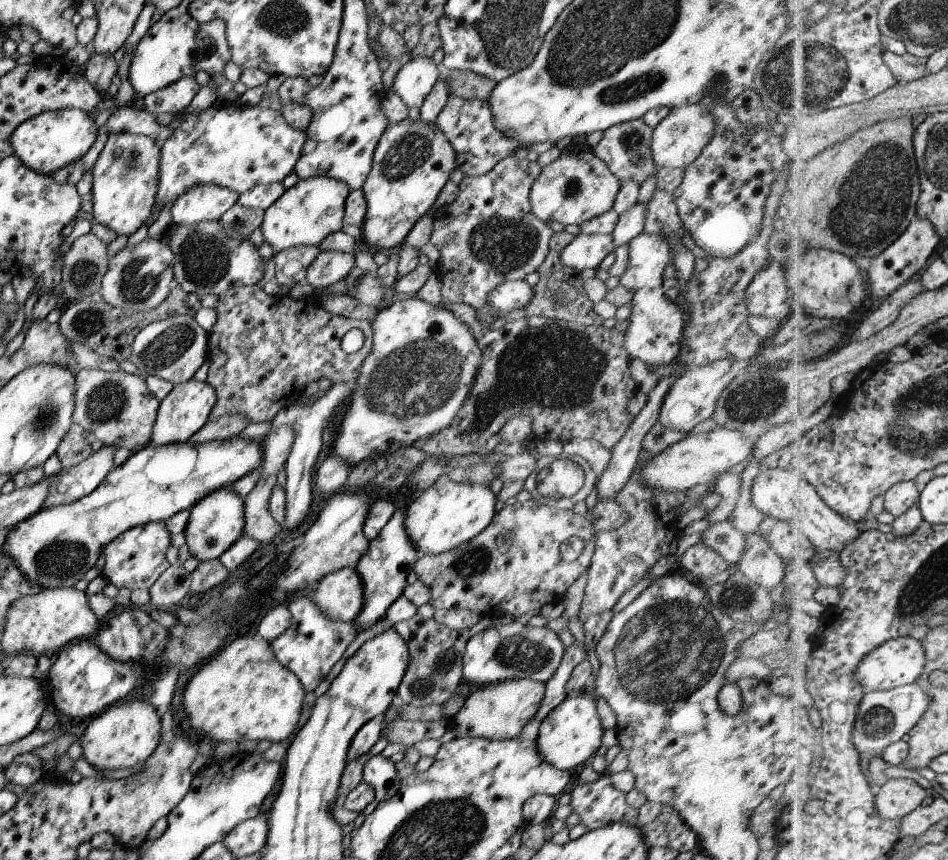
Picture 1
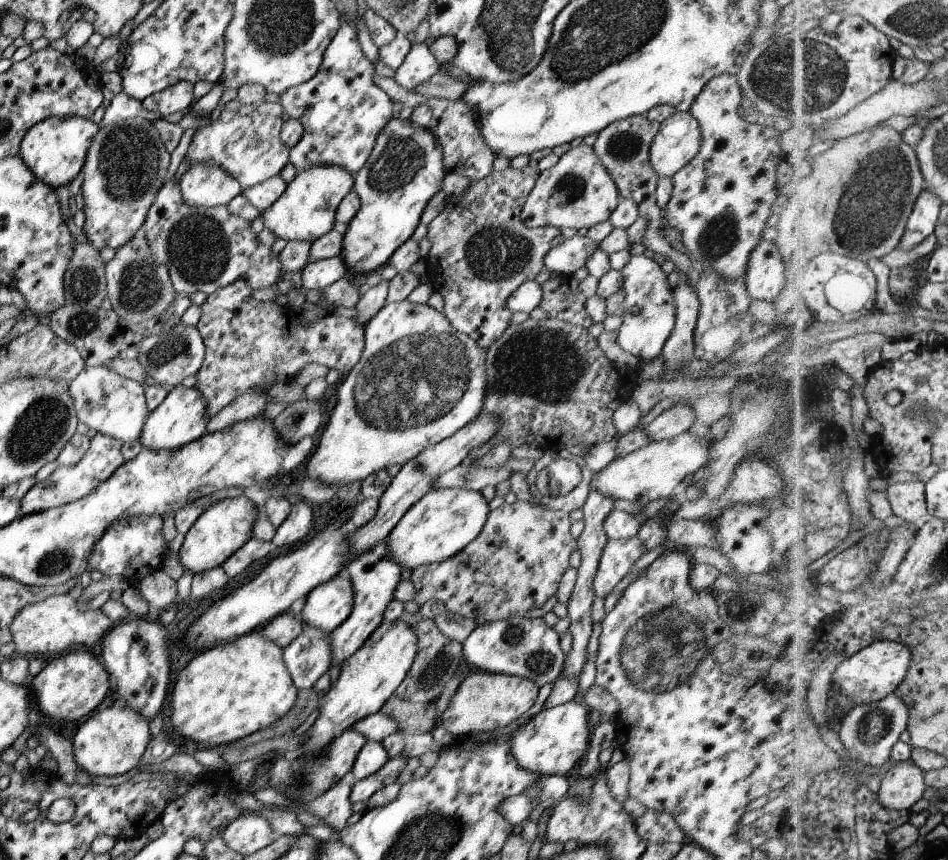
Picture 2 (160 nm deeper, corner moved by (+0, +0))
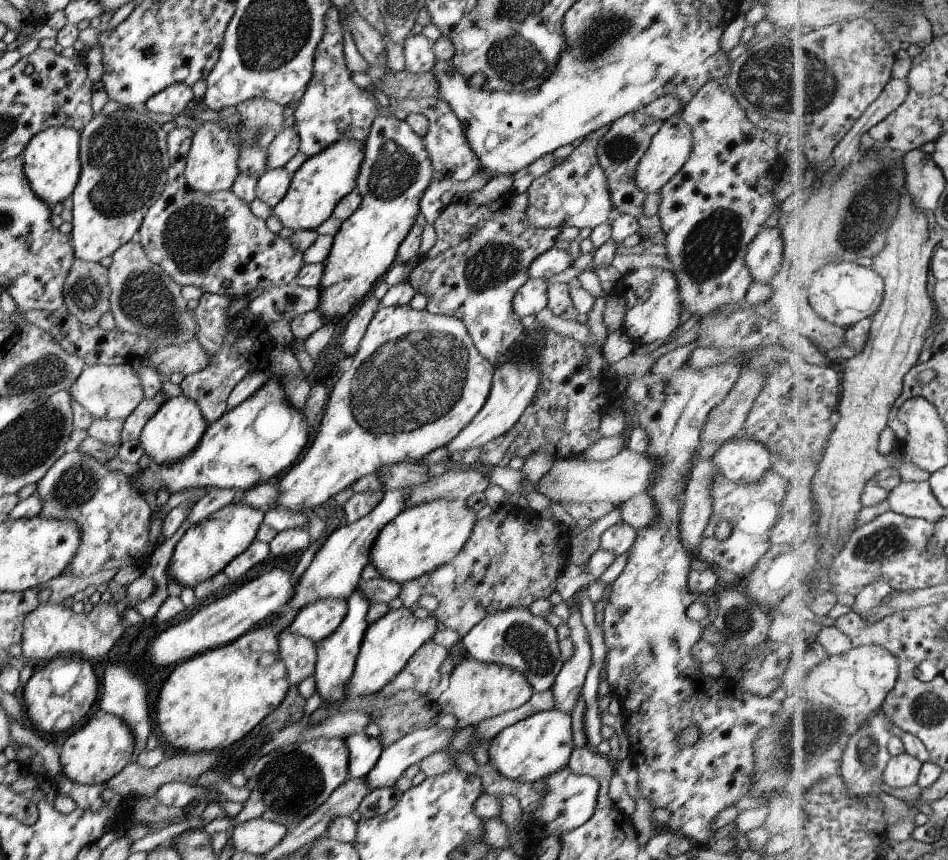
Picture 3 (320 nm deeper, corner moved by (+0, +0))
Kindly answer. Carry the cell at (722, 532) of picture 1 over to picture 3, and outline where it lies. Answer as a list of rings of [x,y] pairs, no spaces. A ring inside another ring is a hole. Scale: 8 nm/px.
[[[645,493],[631,496],[618,506],[621,521],[635,530],[653,524],[653,520],[657,518],[657,506],[651,496]]]

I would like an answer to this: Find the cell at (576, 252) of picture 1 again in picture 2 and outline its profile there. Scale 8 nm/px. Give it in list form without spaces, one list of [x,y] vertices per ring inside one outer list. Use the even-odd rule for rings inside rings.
[[[574,235],[545,253],[542,258],[542,268],[550,273],[570,276],[575,269],[584,266],[585,260],[595,247],[586,236]]]

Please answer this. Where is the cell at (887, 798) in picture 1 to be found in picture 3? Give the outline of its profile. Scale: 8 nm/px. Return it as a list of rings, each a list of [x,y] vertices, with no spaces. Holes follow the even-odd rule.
[[[907,751],[899,756],[892,756],[885,770],[885,783],[891,788],[918,784],[923,766],[919,758]]]

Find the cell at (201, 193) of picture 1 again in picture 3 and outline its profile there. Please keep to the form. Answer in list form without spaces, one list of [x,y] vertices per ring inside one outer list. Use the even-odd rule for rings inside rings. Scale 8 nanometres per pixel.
[[[196,122],[193,125],[193,134],[186,155],[183,178],[187,190],[201,192],[201,194],[213,194],[223,192],[233,186],[233,180],[237,176],[237,136],[239,133],[227,130],[217,122]]]

